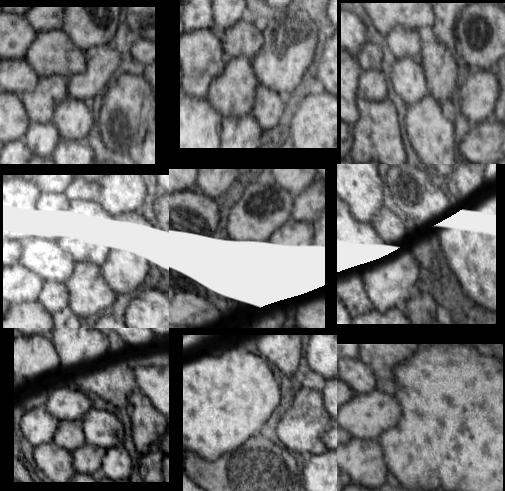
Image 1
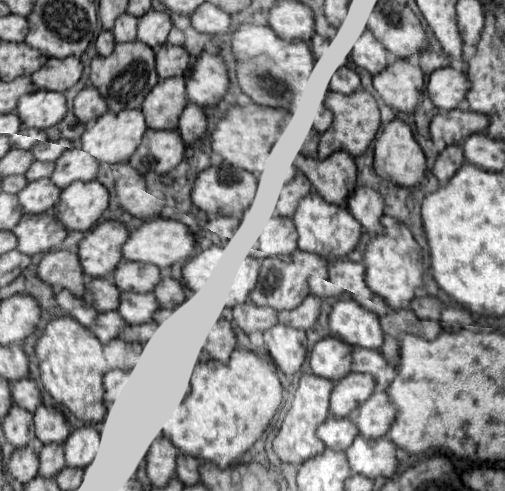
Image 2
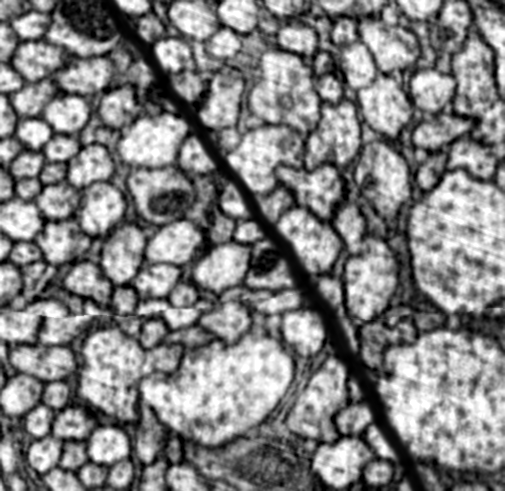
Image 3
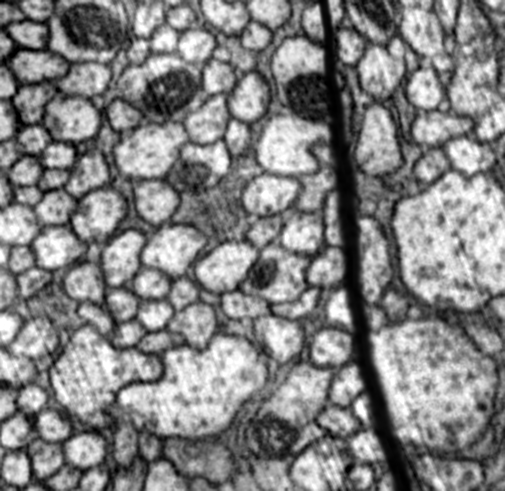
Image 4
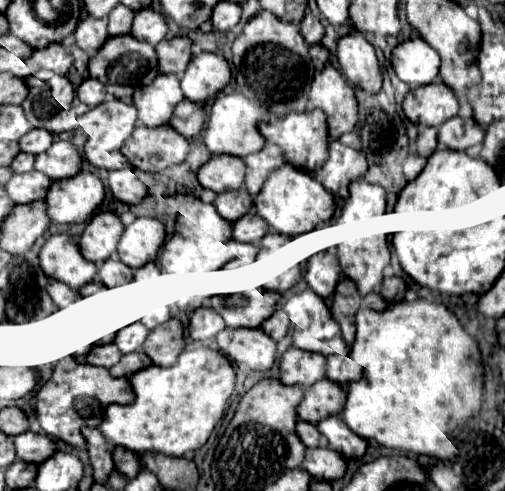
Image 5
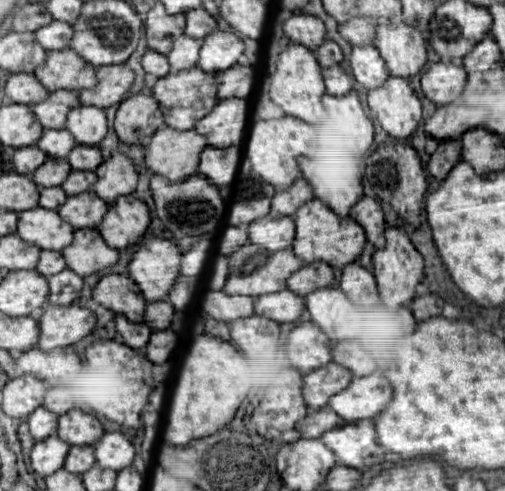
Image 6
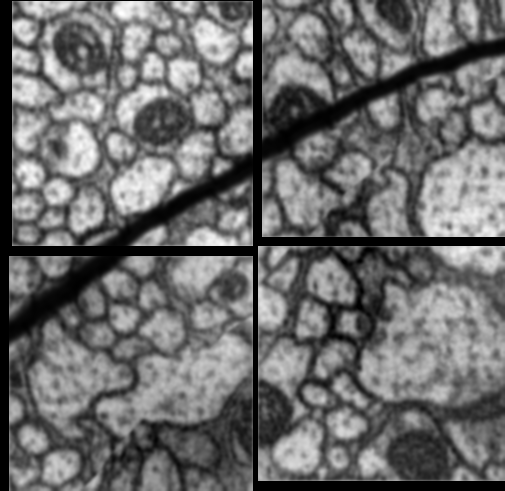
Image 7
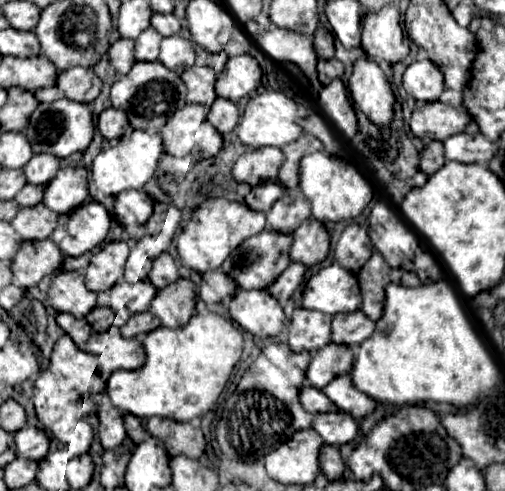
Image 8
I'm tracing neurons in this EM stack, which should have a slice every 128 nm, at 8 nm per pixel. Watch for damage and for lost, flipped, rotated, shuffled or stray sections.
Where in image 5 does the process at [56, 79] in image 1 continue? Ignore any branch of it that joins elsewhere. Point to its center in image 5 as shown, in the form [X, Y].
[8, 90]

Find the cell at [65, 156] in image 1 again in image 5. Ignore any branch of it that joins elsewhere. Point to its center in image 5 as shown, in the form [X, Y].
[36, 142]

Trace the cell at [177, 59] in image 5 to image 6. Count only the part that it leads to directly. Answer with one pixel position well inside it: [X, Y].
[240, 82]

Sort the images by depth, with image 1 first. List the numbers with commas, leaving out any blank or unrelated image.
1, 6, 3, 2, 4, 7, 8, 5

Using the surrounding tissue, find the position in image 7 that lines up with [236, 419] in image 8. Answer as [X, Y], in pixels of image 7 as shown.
[238, 428]

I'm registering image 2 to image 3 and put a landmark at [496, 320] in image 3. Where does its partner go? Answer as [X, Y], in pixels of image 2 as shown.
[503, 318]

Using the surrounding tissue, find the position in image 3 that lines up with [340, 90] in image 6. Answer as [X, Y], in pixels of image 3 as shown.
[335, 101]

